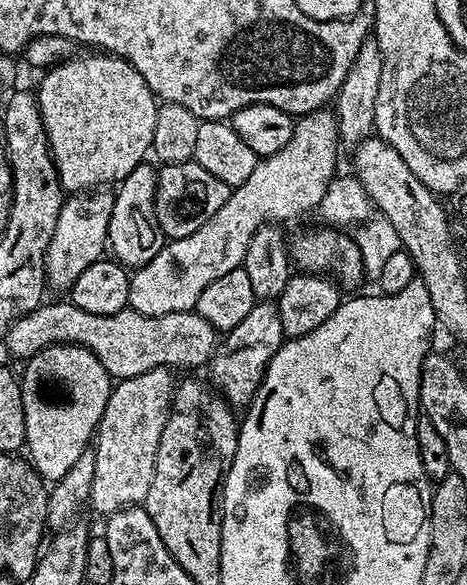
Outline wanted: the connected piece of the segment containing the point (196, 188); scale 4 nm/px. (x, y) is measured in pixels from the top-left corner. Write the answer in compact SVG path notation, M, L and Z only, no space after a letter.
M185 160L179 164L162 164L158 168L158 184L154 195L152 215L162 232L170 240L184 238L199 230L225 204L231 189L224 182L212 178L204 166Z

